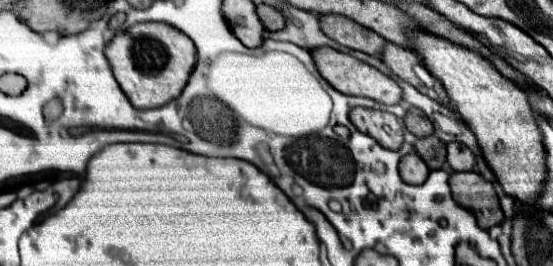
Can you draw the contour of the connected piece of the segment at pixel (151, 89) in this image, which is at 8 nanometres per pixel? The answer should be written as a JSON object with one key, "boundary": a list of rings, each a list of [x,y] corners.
{"boundary":[[[137,23],[119,31],[105,47],[113,75],[135,109],[155,109],[177,99],[195,67],[193,41],[165,23]]]}

